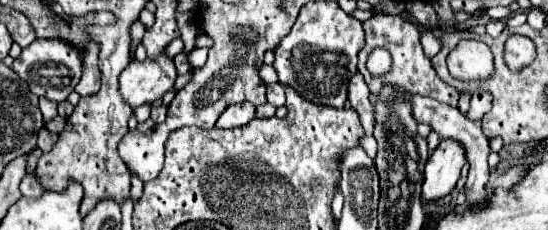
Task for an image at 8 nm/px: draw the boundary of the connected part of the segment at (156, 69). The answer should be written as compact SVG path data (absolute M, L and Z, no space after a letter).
M159 55L157 61L133 61L119 75L119 93L131 109L137 109L161 99L173 89L175 77L175 65L165 55Z

